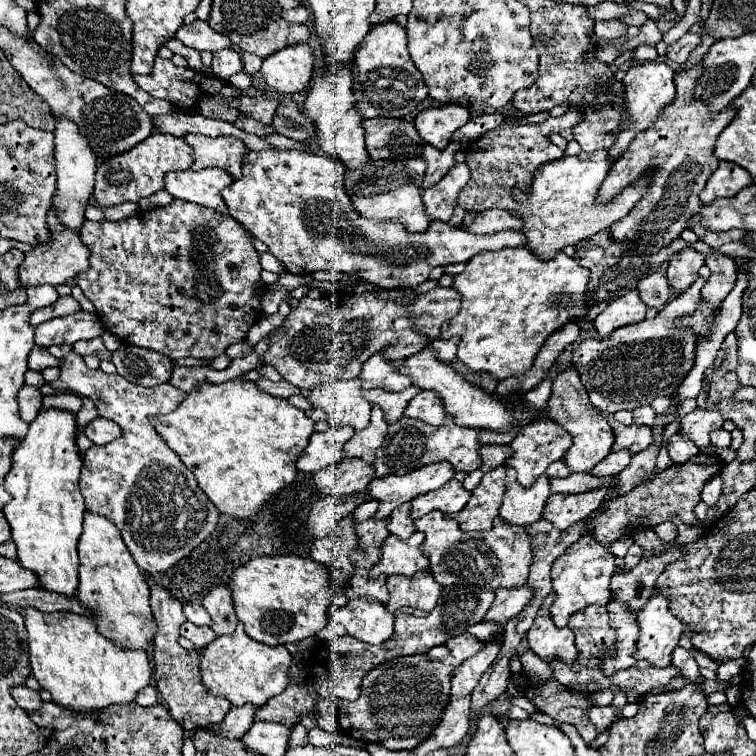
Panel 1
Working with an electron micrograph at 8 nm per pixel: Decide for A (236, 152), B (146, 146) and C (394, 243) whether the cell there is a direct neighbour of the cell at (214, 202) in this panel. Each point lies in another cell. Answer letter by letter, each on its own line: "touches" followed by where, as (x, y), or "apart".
A: touches (216, 167)
B: touches (173, 171)
C: touches (222, 198)

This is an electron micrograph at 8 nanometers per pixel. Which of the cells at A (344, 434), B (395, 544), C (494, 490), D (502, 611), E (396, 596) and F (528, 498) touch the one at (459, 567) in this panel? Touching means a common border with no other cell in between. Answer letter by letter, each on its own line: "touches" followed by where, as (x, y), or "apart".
A: apart
B: touches (422, 550)
C: touches (460, 527)
D: touches (510, 587)
E: touches (435, 579)
F: touches (513, 525)

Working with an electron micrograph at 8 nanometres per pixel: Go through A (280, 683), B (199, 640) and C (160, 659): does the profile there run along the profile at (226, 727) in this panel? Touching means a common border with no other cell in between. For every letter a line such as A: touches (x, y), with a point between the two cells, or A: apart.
A: touches (246, 703)
B: apart
C: touches (218, 720)

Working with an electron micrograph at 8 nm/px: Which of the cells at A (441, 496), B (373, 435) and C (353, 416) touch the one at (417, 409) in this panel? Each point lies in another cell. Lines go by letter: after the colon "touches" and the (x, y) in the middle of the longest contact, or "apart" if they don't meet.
A: apart
B: apart
C: apart

